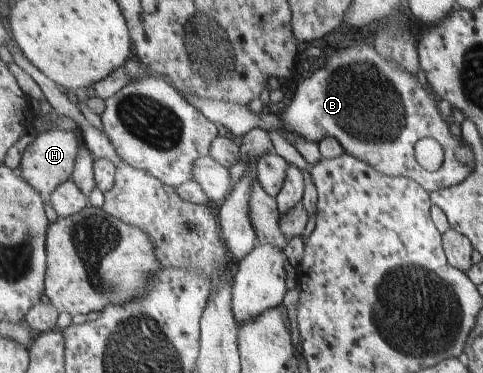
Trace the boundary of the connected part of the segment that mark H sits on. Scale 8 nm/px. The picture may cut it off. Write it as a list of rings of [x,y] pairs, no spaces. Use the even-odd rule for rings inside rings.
[[[48,130],[36,137],[29,146],[23,150],[19,164],[22,177],[43,196],[44,200],[49,202],[50,195],[72,178],[79,156],[79,146],[82,136],[78,130]]]

